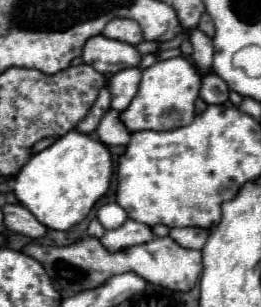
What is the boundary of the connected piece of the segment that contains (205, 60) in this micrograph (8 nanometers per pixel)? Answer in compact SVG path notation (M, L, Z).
M199 28L191 30L191 44L193 44L193 60L201 74L205 74L211 68L213 62L213 42L207 34L203 34Z

